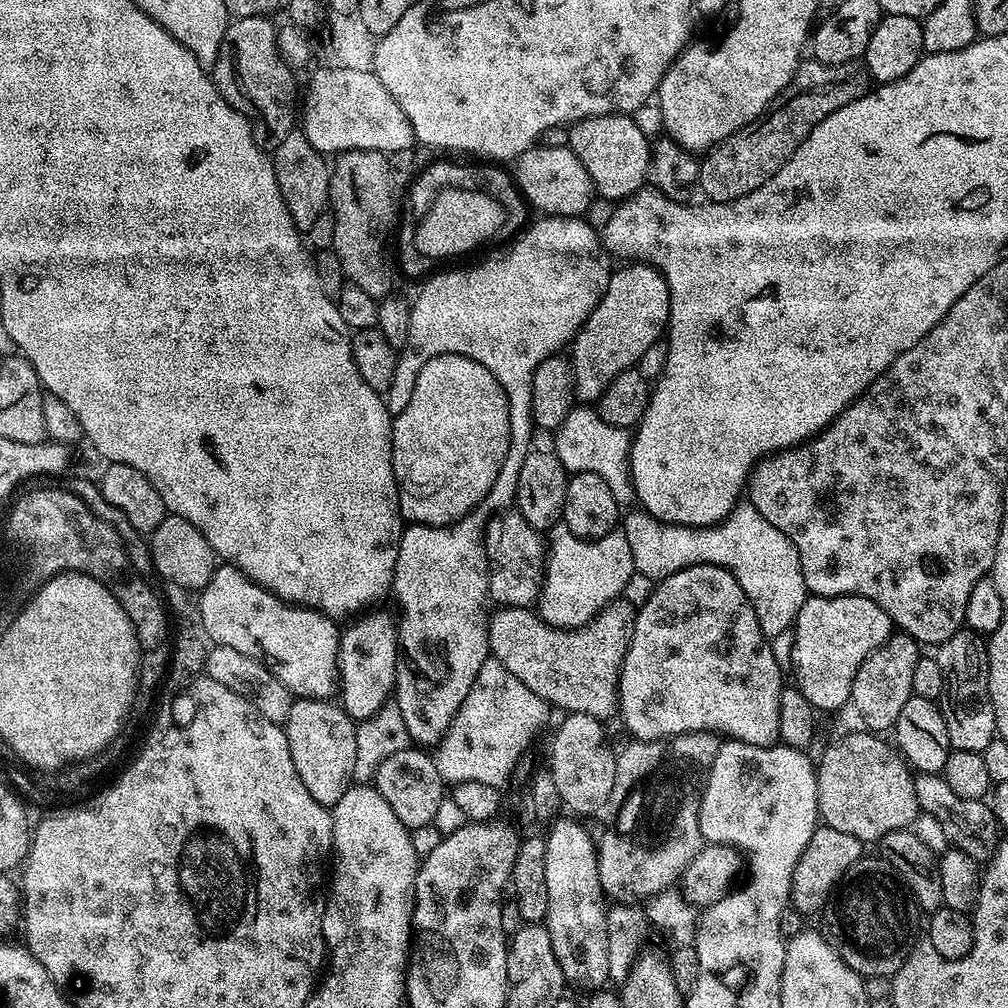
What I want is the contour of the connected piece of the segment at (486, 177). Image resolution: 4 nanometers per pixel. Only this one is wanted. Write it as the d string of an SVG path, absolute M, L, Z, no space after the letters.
M436 160L433 164L428 164L419 169L415 176L411 179L406 189L408 196L408 205L403 205L402 220L405 220L409 226L415 225L426 214L426 210L432 204L432 199L439 192L445 192L447 188L457 188L458 190L474 190L486 194L490 198L494 198L502 206L504 211L505 225L510 229L516 228L520 230L525 227L526 221L529 219L529 205L526 203L521 191L516 186L515 179L511 175L508 176L503 172L503 167L493 166L488 162L476 162L480 164L455 164L452 160Z

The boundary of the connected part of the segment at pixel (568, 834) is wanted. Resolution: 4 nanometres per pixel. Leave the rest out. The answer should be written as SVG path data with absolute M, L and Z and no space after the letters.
M579 819L551 821L549 832L546 832L546 894L548 895L548 915L546 927L550 934L550 946L565 981L572 984L589 984L589 989L600 990L609 983L607 966L607 914L606 897L600 885L598 874L597 841L579 824Z

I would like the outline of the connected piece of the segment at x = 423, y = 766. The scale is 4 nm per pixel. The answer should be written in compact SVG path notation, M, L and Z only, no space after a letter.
M416 746L398 750L377 766L374 777L374 787L378 794L386 798L390 810L398 814L398 822L405 824L409 830L432 823L434 813L446 798L446 781L438 774L435 759L424 752L427 751Z

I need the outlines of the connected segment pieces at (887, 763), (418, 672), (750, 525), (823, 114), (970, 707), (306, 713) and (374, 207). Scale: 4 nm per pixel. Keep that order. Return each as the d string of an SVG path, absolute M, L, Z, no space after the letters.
M859 731L838 737L815 765L819 819L842 834L854 834L861 842L878 842L903 828L911 829L921 813L920 803L913 773L899 751L879 735Z
M545 215L540 219L544 220L538 221L537 224L529 223L527 227L519 233L519 236L521 235L520 241L518 241L505 256L500 256L497 260L488 260L485 264L476 264L473 268L464 268L461 272L440 272L437 276L432 274L421 283L425 284L421 286L420 293L417 294L416 300L413 299L411 301L410 334L406 334L406 346L399 349L396 357L396 369L394 370L394 382L390 382L390 390L386 393L388 410L395 414L406 406L408 400L410 400L414 384L418 378L418 372L422 370L422 366L425 366L426 362L436 355L464 355L466 358L473 359L474 362L481 363L487 370L490 370L494 378L501 384L502 390L505 391L506 398L509 402L509 449L506 450L506 456L501 464L501 470L498 472L494 484L490 486L490 490L486 494L484 500L481 501L475 509L469 512L468 515L462 517L455 524L432 527L430 525L409 523L400 533L398 558L396 559L396 570L392 574L391 591L394 593L394 596L396 592L396 600L400 603L400 616L398 615L398 648L402 653L403 659L396 665L394 703L396 709L402 714L402 720L406 722L406 730L408 731L409 737L420 746L428 746L424 744L435 746L439 744L440 739L448 733L448 728L452 725L452 719L456 716L456 711L462 706L466 694L470 694L470 690L474 686L474 678L478 678L478 670L482 670L482 666L490 658L490 649L488 647L489 617L487 615L483 616L483 614L480 613L484 608L484 600L486 604L486 601L489 599L488 556L484 553L484 534L488 521L501 510L507 509L509 505L515 501L516 487L518 486L518 474L522 474L522 462L528 457L528 453L533 447L532 432L534 433L534 425L532 422L532 379L534 378L534 370L546 358L557 355L557 353L563 349L560 348L563 344L565 347L565 345L571 341L572 337L576 335L576 331L583 326L586 322L586 318L594 310L594 306L602 298L602 294L608 285L610 268L607 268L607 266L604 265L606 256L602 251L602 244L598 239L597 229L593 228L587 219L549 215Z
M747 502L737 503L729 516L724 517L719 524L713 524L707 528L690 528L682 524L664 524L660 520L655 520L650 513L643 510L635 510L623 517L622 527L626 534L626 542L630 542L630 554L634 554L636 571L648 577L653 582L659 582L674 574L678 570L688 568L691 564L712 564L716 556L724 556L726 565L730 564L736 572L738 578L752 590L760 592L780 592L780 598L774 598L770 602L760 602L758 604L759 614L756 618L762 618L762 634L769 638L780 638L785 635L782 626L791 629L796 623L798 610L802 610L804 601L808 599L810 593L806 582L802 578L802 562L798 558L798 550L790 542L790 538L782 538L782 530L774 532L770 522L762 522L758 514L752 514L754 506Z
M815 58L805 59L796 69L789 84L768 103L766 110L757 120L752 120L746 126L742 126L733 136L727 136L715 148L708 149L706 155L700 160L699 191L701 193L704 191L708 195L705 197L711 203L725 204L758 190L758 186L762 186L767 180L774 178L778 170L782 170L784 163L792 157L794 150L802 146L802 142L812 133L814 126L830 118L834 110L842 110L842 106L862 98L869 88L870 77L859 63L821 64Z
M961 630L951 636L946 643L939 645L934 655L938 662L938 670L942 674L942 694L938 701L940 713L944 716L946 734L950 734L953 749L984 753L986 746L990 746L990 742L998 736L994 706L988 693L988 645L985 637L971 630Z
M296 698L282 727L290 746L290 758L294 758L294 770L298 770L298 778L302 778L314 802L325 806L336 804L353 783L356 724L352 717L339 703Z
M350 149L339 153L330 168L328 178L328 203L330 215L334 218L334 238L331 251L336 253L349 284L366 290L377 302L393 291L392 268L388 265L388 239L392 236L392 223L398 220L398 204L392 201L394 191L391 184L391 168L388 156L370 149Z

